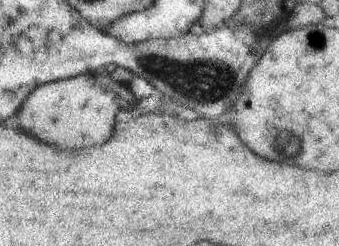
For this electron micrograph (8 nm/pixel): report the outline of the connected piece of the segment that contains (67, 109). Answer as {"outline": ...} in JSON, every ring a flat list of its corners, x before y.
{"outline":[[104,71,88,72,73,78,50,82,34,90,20,113,20,127,60,149,80,149,104,145,115,133,120,110,134,111,139,99,127,84,112,81]]}

